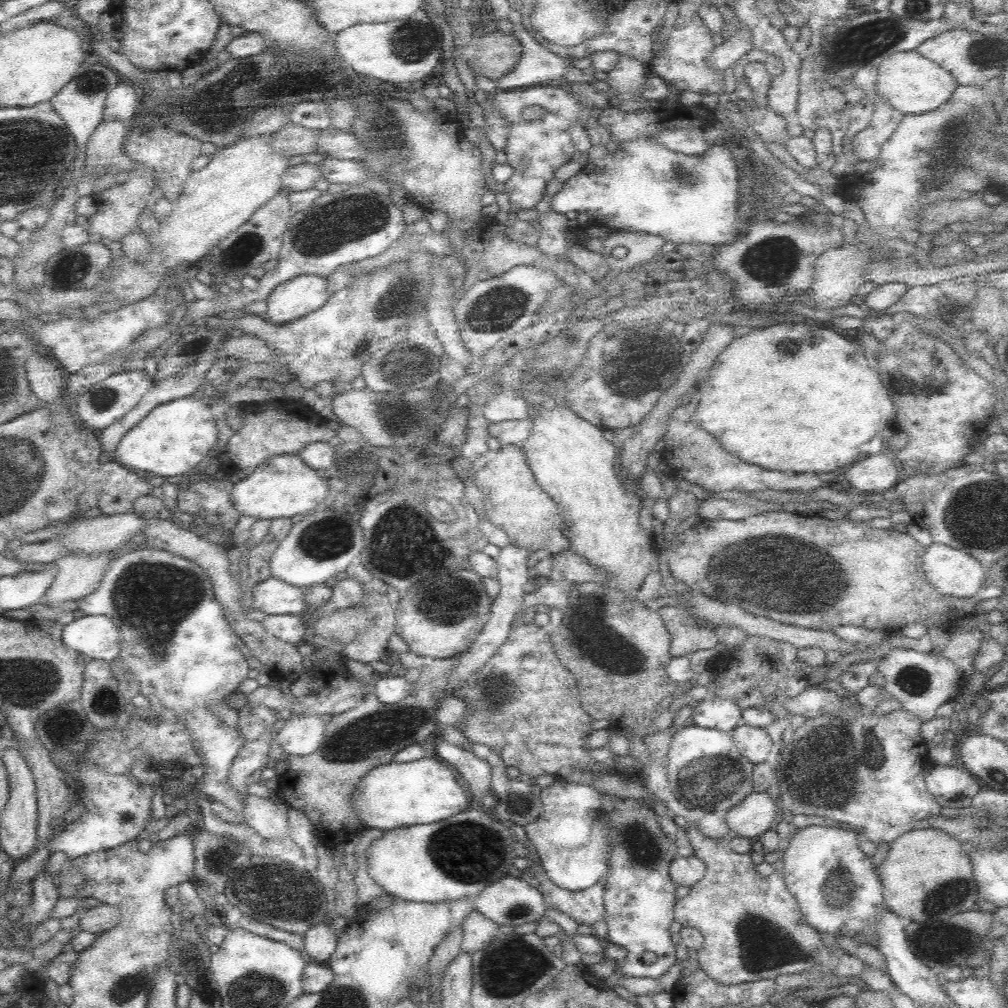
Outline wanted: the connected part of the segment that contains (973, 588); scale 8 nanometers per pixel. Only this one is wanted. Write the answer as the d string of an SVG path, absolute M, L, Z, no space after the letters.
M933 543L922 556L920 568L940 594L958 599L974 596L984 584L984 568L974 555Z

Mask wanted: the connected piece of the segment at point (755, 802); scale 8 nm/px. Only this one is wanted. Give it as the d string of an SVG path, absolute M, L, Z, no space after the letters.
M752 791L723 815L732 832L750 839L762 836L780 820L778 808L766 792Z

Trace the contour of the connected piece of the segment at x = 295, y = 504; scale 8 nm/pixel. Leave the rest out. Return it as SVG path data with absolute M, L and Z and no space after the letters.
M322 441L310 443L298 455L281 454L268 458L251 476L233 485L231 504L241 517L262 520L292 519L296 515L317 511L323 506L329 487L316 471L333 468L334 458L334 445Z

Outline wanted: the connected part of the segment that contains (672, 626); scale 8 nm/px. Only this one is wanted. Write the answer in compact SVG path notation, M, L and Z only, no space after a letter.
M664 606L659 616L670 633L670 654L673 658L686 657L696 650L708 650L719 643L713 629L688 624L682 616L682 606Z

